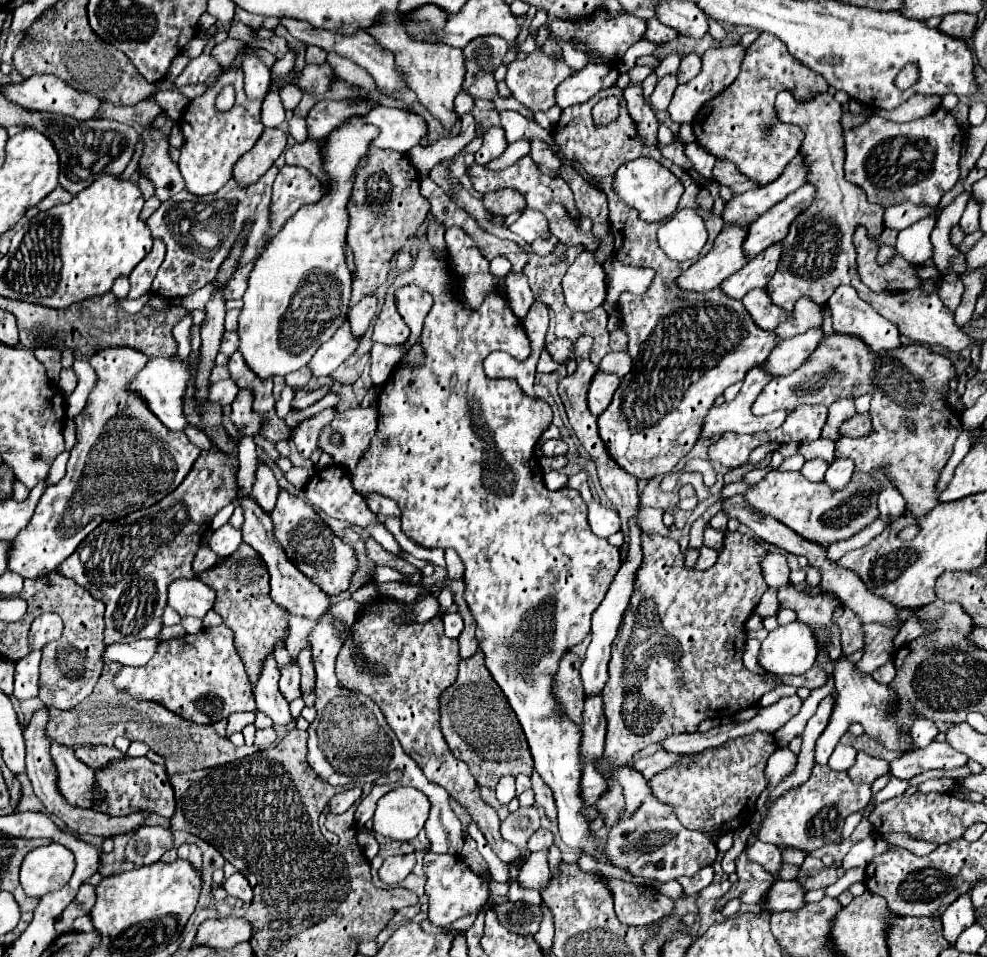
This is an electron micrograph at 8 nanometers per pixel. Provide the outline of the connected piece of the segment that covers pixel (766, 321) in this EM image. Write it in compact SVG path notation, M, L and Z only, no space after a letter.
M765 290L747 292L745 298L743 298L743 306L751 314L755 326L759 326L761 330L775 330L781 322L791 318L791 314L773 306L773 302L771 302L771 298L767 296Z

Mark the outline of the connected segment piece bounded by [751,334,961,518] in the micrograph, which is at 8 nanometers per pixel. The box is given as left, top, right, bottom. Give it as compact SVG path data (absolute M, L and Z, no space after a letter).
M833 334L829 338L823 338L819 348L789 376L773 378L765 390L757 396L753 402L753 414L763 416L775 410L795 410L797 406L803 404L833 404L839 398L857 398L865 392L873 394L871 400L871 420L873 420L873 430L865 438L843 438L841 444L837 442L835 446L835 458L851 458L855 460L855 470L859 472L871 472L877 466L885 466L889 470L889 478L897 482L897 490L905 494L907 502L907 512L913 514L915 518L925 516L933 506L937 506L937 492L935 486L939 482L939 474L945 468L947 460L951 458L953 452L953 442L961 434L961 420L957 414L951 414L951 410L945 406L943 398L949 390L949 378L955 376L955 368L949 358L933 352L925 344L911 344L911 346L901 346L893 352L887 354L875 354L871 352L859 338L855 336L843 336L843 334Z

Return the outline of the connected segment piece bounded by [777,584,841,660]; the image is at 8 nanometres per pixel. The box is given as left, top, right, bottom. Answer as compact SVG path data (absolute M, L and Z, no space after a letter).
M791 584L779 586L777 598L779 598L779 608L795 610L797 620L811 626L819 648L825 648L829 660L837 660L841 656L837 626L831 622L831 614L839 604L837 598L831 598L829 594L807 596L805 592L795 590Z

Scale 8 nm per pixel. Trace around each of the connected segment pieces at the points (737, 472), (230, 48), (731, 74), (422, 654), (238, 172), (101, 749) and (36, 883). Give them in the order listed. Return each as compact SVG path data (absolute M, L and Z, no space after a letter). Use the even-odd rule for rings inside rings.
M747 462L740 467L731 469L724 476L725 484L730 484L730 483L741 481L744 475L753 468L755 468L755 466Z
M228 37L221 44L215 45L211 51L211 55L224 69L227 70L233 64L238 55L238 51L245 47L247 47L247 45L243 44L243 42Z
M731 44L731 46L717 46L717 48L709 48L705 54L703 54L703 70L687 84L679 86L675 90L675 96L669 104L669 114L671 114L671 120L673 122L693 122L697 112L701 110L701 106L705 102L709 102L711 98L715 98L717 94L721 94L729 82L733 82L739 74L739 68L741 68L741 62L745 58L745 46L741 44Z
M379 598L379 602L373 606L373 612L359 616L357 622L353 624L355 634L349 636L349 640L345 642L345 646L337 656L337 678L345 688L363 692L373 698L373 702L383 710L389 726L397 734L403 750L417 762L427 780L445 788L453 800L457 800L465 810L469 810L471 820L485 834L493 852L505 864L513 866L521 850L517 850L517 846L501 838L499 832L501 822L497 812L481 800L477 780L469 774L465 762L453 758L439 730L439 696L457 678L457 664L461 660L459 644L457 640L451 640L443 634L443 622L439 618L433 618L425 624L397 626L393 618L411 606L413 604L403 604L393 598ZM353 646L359 648L361 658L373 660L375 664L385 666L389 672L385 676L377 676L371 670L359 672L351 660Z
M277 128L263 130L261 138L253 146L253 150L245 152L233 166L233 180L237 180L239 186L251 186L257 182L277 160L277 156L283 152L287 142L287 134Z
M83 746L75 750L77 760L85 762L93 770L101 770L101 766L107 766L109 762L115 762L117 758L127 758L127 754L121 754L113 746Z
M49 844L31 850L21 864L21 886L27 896L41 898L47 892L63 888L75 868L73 852L61 844Z

